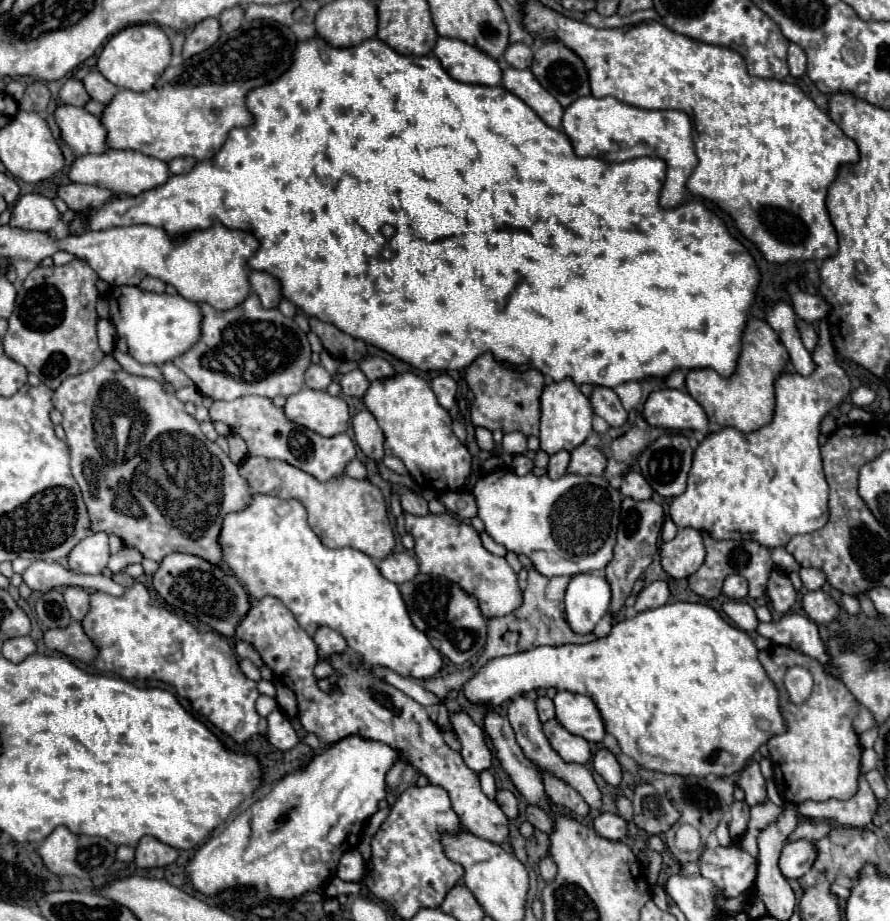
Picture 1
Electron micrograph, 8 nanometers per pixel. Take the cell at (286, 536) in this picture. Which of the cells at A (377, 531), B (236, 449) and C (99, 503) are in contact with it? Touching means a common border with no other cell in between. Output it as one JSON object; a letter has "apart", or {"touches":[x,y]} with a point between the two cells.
{"A":{"touches":[312,528]},"B":"apart","C":{"touches":[222,527]}}

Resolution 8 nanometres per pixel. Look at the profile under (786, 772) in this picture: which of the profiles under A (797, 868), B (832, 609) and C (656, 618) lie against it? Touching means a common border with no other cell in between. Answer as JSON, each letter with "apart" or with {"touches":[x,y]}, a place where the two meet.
{"A":"apart","B":"apart","C":{"touches":[779,696]}}

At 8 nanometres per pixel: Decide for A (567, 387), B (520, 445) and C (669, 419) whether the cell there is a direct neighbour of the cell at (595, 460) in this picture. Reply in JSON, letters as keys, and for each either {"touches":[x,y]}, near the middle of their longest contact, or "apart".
{"A":{"touches":[578,446]},"B":"apart","C":"apart"}

